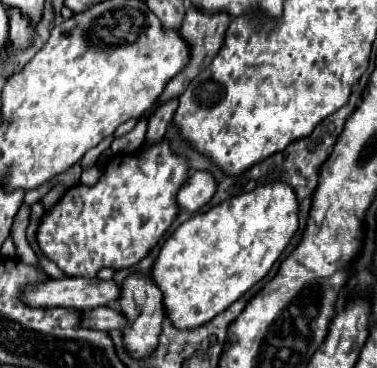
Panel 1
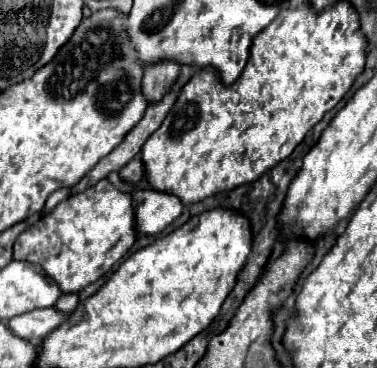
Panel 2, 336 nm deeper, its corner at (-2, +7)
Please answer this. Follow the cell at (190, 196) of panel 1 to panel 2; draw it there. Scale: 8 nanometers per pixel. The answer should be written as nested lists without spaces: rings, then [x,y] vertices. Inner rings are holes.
[[[148,188],[134,192],[134,210],[138,220],[136,228],[146,234],[158,234],[182,214],[184,206],[174,194]]]

